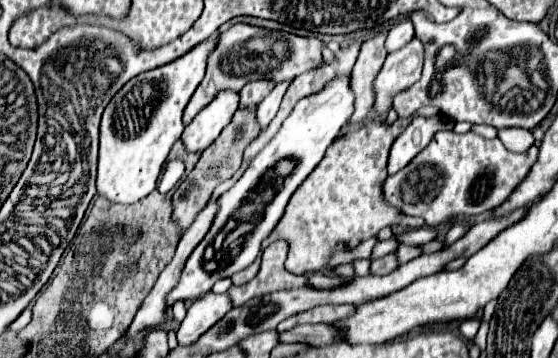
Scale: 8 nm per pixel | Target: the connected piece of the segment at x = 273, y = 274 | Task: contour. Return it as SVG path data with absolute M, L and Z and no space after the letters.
M277 240L265 248L259 274L243 286L229 288L229 294L233 296L235 306L245 304L251 298L277 292L277 290L291 290L291 288L307 288L309 286L307 276L295 276L283 268L287 250L289 250L287 240Z

